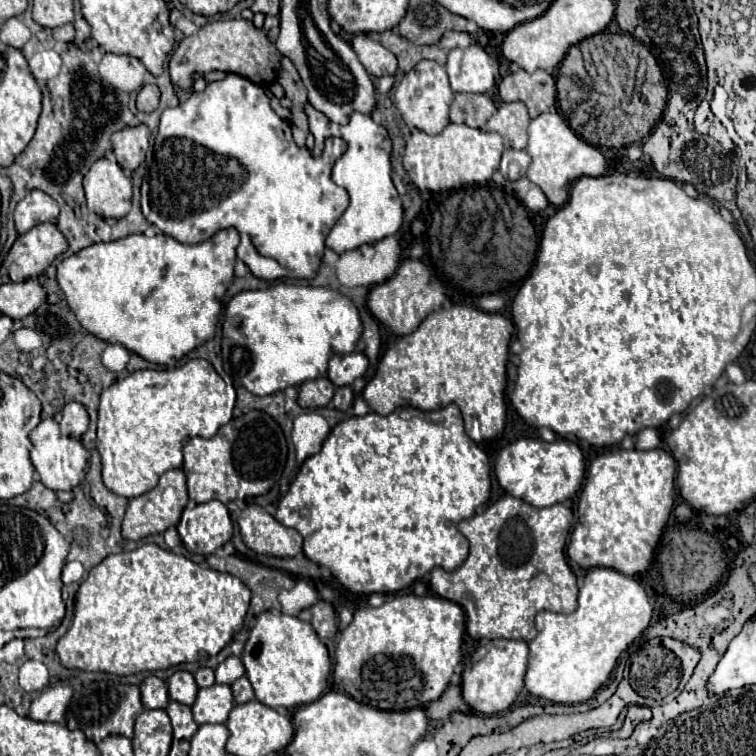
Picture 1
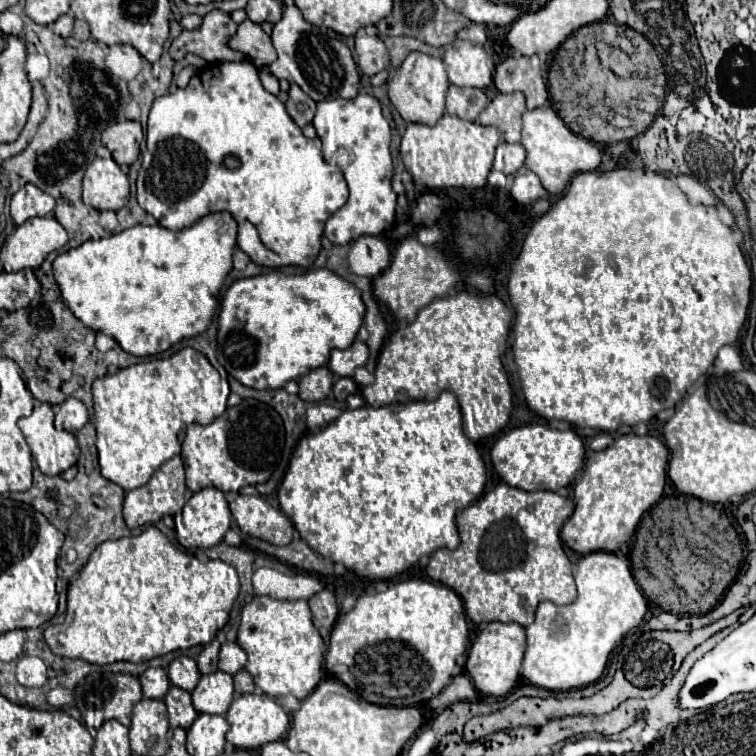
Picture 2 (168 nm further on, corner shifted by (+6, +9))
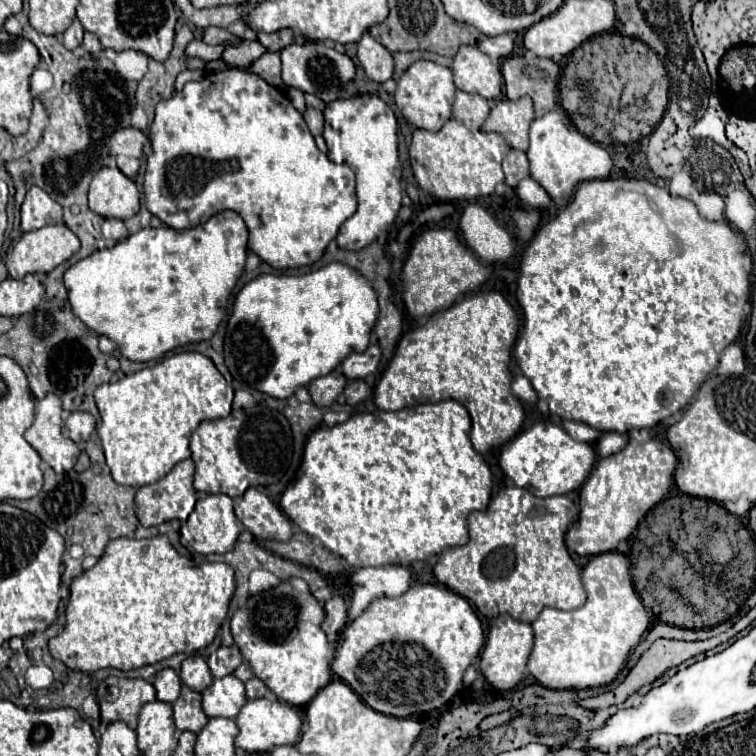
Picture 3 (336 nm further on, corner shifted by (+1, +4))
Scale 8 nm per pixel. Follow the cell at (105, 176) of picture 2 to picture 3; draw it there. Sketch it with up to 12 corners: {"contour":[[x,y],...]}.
{"contour":[[102,167],[88,205],[102,217],[138,213],[140,193],[118,167]]}

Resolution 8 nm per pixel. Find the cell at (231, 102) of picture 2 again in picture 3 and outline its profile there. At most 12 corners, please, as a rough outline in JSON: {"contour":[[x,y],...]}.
{"contour":[[254,73],[158,103],[146,207],[258,217],[278,269],[318,261],[354,173]]}

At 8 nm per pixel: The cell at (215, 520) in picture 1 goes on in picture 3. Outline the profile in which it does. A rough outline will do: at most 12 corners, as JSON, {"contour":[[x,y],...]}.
{"contour":[[204,495],[181,526],[190,553],[226,553],[244,525],[228,495]]}

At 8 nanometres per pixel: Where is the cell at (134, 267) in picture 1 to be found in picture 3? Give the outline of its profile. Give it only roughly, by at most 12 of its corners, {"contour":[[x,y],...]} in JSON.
{"contour":[[234,211],[70,265],[74,315],[130,361],[210,339],[242,275]]}

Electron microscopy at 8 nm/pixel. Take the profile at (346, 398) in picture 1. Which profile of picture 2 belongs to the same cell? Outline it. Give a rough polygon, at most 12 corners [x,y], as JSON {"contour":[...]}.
{"contour":[[337,378],[333,384],[335,398],[345,402],[359,388],[353,378]]}

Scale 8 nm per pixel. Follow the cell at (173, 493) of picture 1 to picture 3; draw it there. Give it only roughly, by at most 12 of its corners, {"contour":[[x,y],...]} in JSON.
{"contour":[[192,459],[136,489],[136,517],[186,521],[196,503]]}

